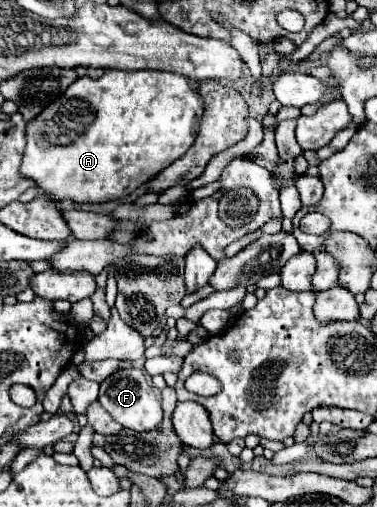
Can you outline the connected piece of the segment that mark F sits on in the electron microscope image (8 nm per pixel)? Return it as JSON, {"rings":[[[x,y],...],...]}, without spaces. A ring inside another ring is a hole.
{"rings":[[[120,367],[116,373],[106,377],[100,383],[100,405],[122,425],[134,431],[150,431],[156,429],[162,421],[162,407],[154,393],[154,387],[148,385],[144,371],[136,367]]]}

